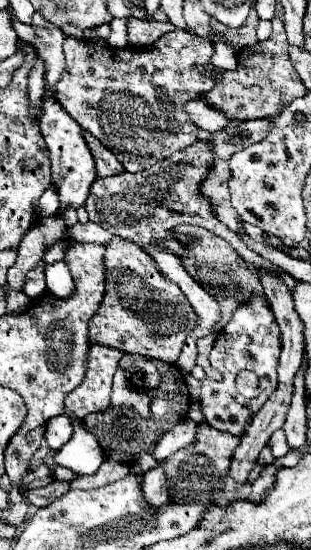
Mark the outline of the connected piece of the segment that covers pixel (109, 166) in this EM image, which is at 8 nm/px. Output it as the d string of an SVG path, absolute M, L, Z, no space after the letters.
M83 132L83 134L85 134L85 140L87 140L87 144L89 144L91 152L93 152L99 178L107 178L107 176L115 176L115 174L125 172L123 164L115 158L115 154L111 154L111 150L107 150L97 138L91 138L89 132Z

